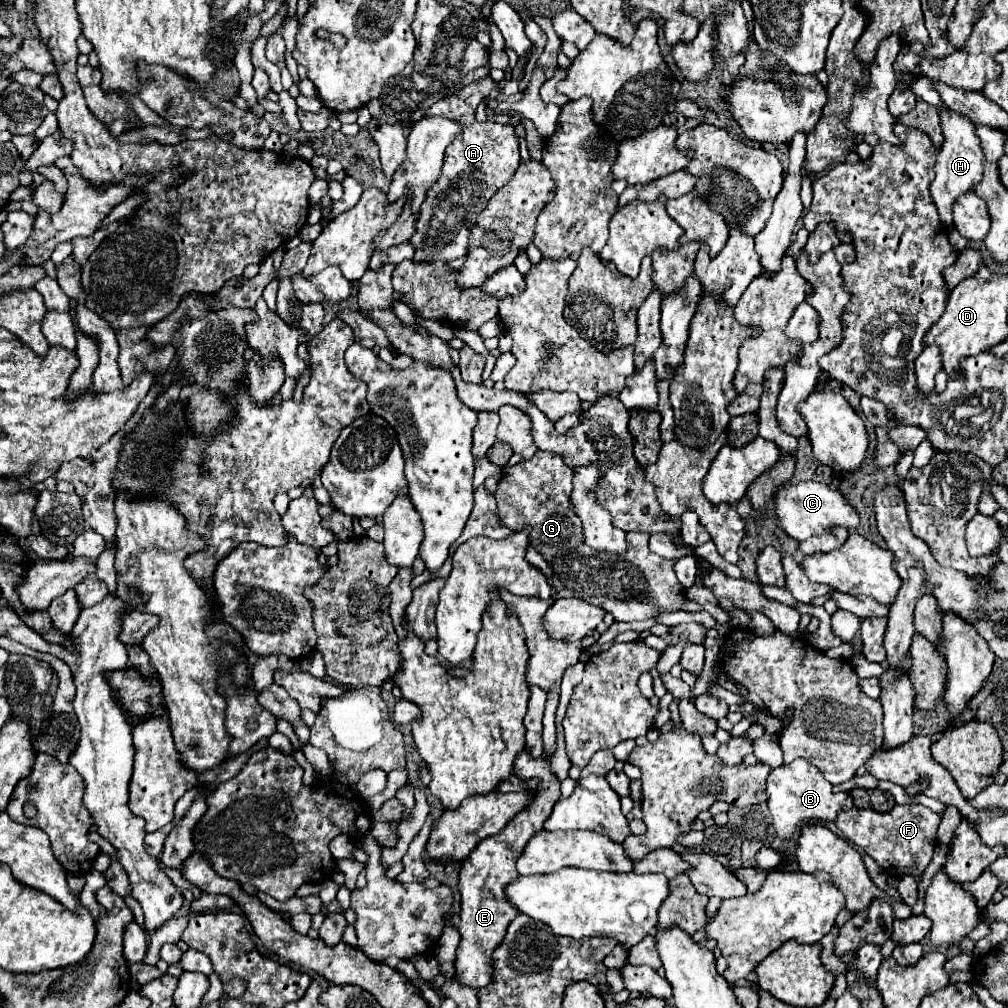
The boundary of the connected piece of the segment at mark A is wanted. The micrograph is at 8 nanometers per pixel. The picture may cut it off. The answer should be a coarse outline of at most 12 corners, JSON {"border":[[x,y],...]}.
{"border":[[491,77],[429,107],[457,119],[409,243],[413,263],[467,253],[475,217],[519,167],[511,125],[477,121]]}

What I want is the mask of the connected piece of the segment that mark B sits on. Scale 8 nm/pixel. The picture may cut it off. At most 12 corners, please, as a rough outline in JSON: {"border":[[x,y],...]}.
{"border":[[807,759],[773,769],[767,805],[781,839],[854,806]]}

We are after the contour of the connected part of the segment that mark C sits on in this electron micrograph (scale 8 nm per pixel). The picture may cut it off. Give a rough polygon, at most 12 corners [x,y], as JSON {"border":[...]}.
{"border":[[817,481],[775,491],[777,527],[795,541],[861,523],[837,489]]}

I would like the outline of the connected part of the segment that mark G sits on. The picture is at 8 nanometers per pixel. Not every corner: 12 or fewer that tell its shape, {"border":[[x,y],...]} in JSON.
{"border":[[537,451],[503,467],[499,517],[551,561],[583,543],[573,469]]}

